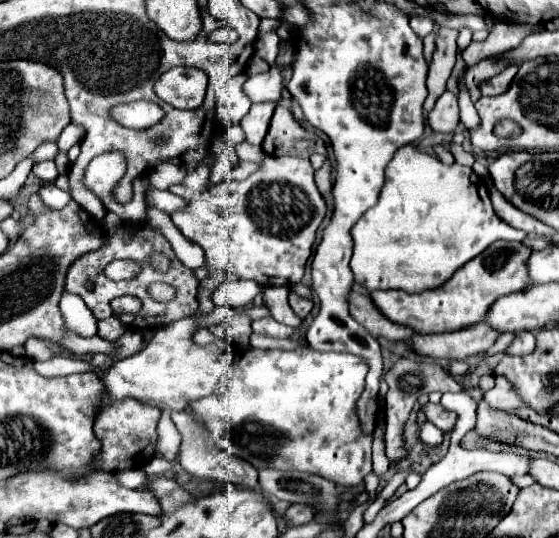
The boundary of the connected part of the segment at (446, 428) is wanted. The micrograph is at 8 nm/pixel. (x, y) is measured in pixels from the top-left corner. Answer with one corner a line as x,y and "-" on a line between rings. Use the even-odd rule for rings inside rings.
428,402
423,411
428,421
436,425
438,429
442,429
444,433
450,433
454,429
454,423
456,423
456,413
452,411
446,411
441,404
434,404

